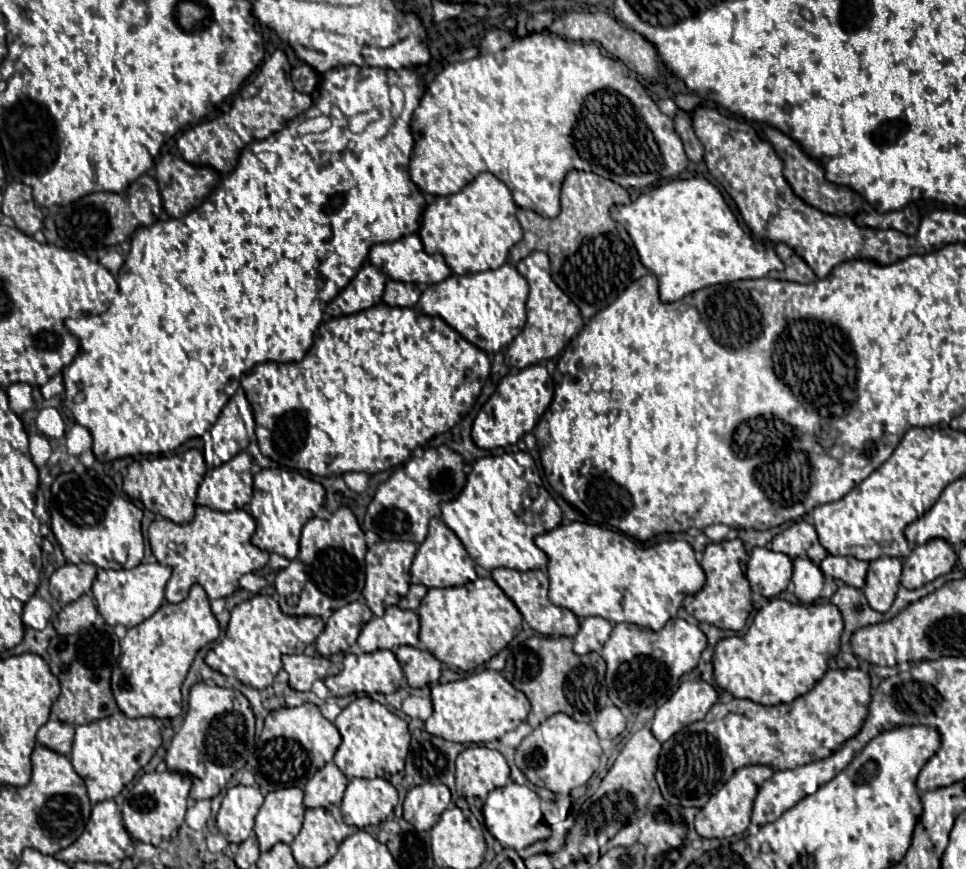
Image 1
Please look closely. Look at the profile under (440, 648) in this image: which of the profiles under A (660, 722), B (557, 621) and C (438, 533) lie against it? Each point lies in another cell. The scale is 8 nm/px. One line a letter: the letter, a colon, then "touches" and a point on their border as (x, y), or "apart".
A: apart
B: touches (508, 597)
C: touches (453, 586)

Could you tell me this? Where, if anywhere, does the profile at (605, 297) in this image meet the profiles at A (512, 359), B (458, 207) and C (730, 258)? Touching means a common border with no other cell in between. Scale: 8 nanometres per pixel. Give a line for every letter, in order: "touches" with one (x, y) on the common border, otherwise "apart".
A: touches (554, 280)
B: touches (522, 233)
C: touches (628, 234)

